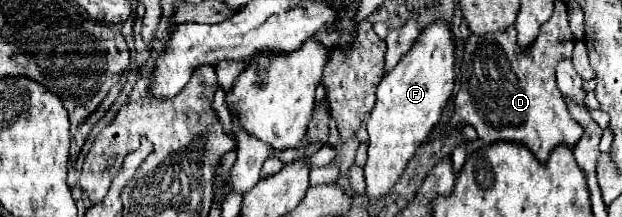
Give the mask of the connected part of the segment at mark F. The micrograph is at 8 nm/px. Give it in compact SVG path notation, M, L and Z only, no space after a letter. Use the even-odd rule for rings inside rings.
M434 21L424 27L414 47L402 57L402 61L388 71L378 89L376 105L370 113L368 129L368 161L364 165L366 193L370 201L380 199L396 185L404 173L406 163L414 157L416 149L424 143L432 127L438 123L448 99L454 91L454 65L456 65L456 41L448 23Z

